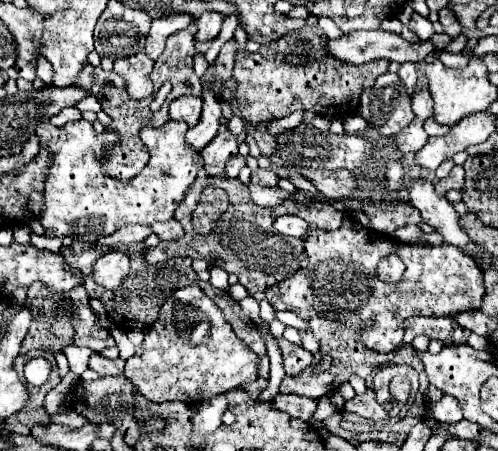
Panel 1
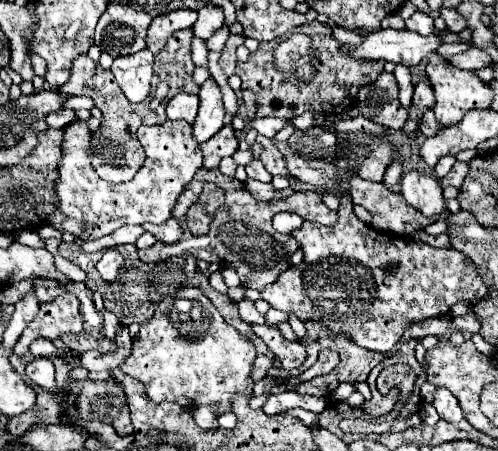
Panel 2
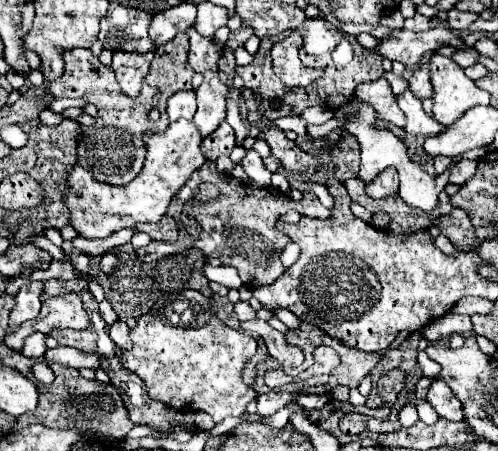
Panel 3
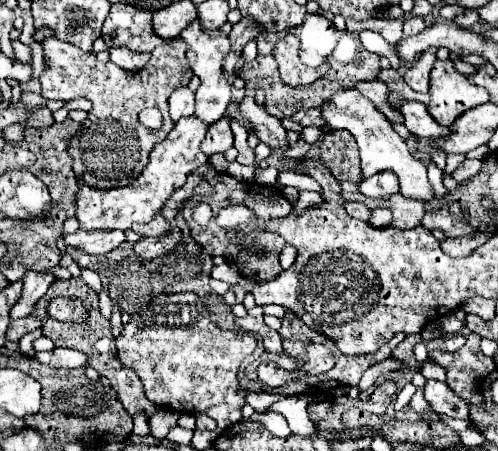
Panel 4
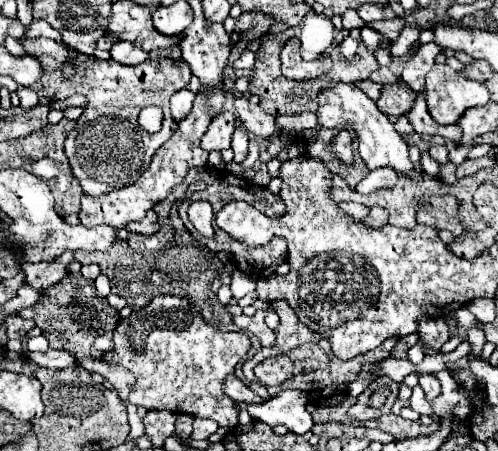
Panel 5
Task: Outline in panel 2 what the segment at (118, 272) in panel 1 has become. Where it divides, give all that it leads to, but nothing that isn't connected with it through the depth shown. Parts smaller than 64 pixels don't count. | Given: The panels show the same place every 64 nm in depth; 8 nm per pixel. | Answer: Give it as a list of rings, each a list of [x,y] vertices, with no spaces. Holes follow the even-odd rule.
[[[110,248],[110,250],[104,252],[102,260],[98,262],[98,272],[100,272],[100,276],[106,282],[112,282],[112,280],[116,280],[118,270],[122,268],[122,264],[124,264],[124,256],[120,252],[116,252],[116,250]]]

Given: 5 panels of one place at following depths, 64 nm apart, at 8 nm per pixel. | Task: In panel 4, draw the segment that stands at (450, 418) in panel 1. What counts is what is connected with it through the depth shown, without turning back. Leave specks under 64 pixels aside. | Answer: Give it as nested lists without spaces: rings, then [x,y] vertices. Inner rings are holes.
[[[426,380],[426,400],[428,404],[438,412],[438,414],[446,414],[450,418],[460,418],[460,420],[468,420],[470,412],[466,402],[456,396],[444,382],[438,380]]]

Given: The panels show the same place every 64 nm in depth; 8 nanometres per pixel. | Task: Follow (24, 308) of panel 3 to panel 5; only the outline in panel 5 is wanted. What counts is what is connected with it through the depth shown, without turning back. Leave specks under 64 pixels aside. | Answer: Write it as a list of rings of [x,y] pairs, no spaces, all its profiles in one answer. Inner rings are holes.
[[[66,250],[56,262],[40,262],[40,264],[24,264],[26,282],[38,290],[46,290],[48,286],[60,282],[68,274],[68,264],[74,262],[74,250]]]

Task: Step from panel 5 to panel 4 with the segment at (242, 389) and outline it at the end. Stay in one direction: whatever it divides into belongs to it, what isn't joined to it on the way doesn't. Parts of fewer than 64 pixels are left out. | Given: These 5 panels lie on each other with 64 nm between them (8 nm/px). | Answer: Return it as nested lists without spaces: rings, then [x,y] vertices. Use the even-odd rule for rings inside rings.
[[[240,390],[240,394],[244,396],[244,400],[246,400],[246,404],[250,404],[254,410],[266,410],[274,400],[280,400],[282,396],[274,396],[274,394],[270,394],[270,392],[250,392],[250,390]]]

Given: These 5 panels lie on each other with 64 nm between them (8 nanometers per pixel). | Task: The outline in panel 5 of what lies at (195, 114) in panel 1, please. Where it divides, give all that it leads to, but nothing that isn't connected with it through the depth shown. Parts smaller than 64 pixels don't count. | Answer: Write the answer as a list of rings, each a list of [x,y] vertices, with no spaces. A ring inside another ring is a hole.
[[[178,90],[172,98],[170,98],[170,112],[172,112],[172,118],[176,122],[180,122],[182,118],[186,118],[192,110],[192,102],[194,102],[196,94],[190,92],[190,90]]]

